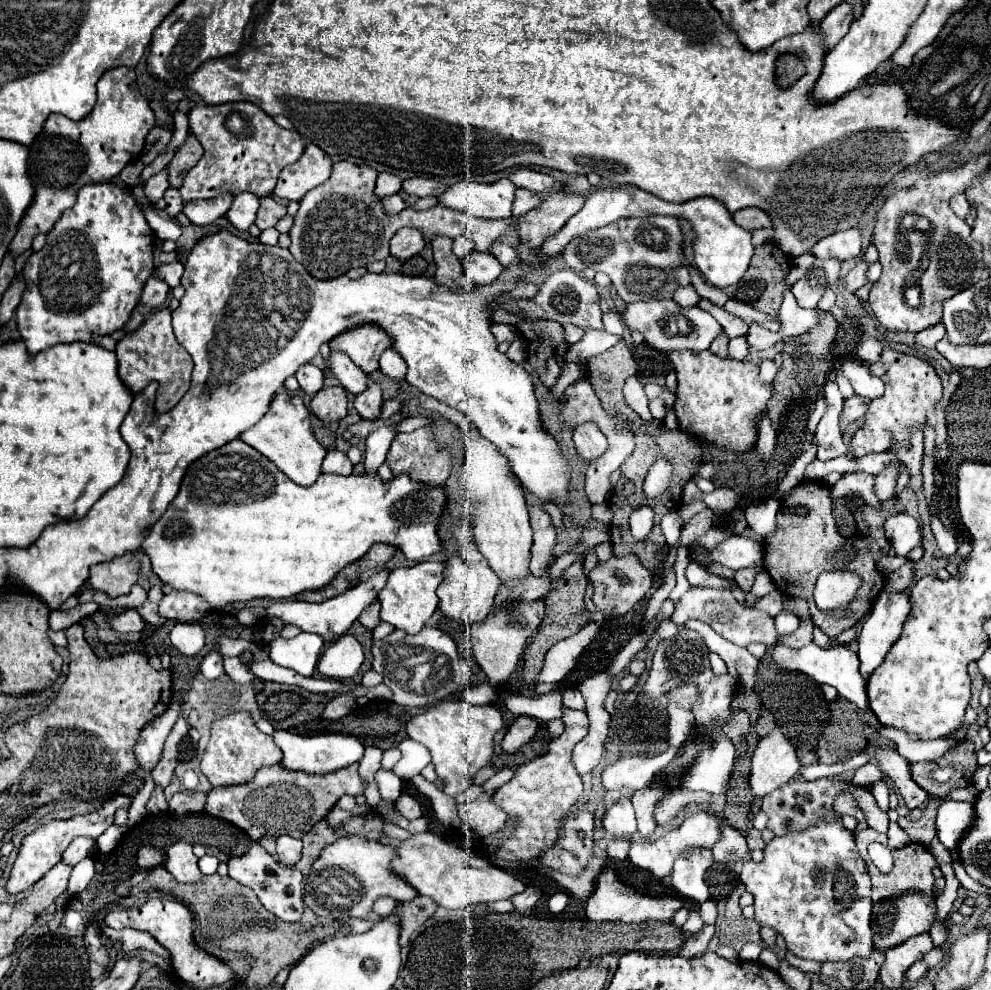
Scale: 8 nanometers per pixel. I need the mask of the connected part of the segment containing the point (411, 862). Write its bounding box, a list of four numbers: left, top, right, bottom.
[392,832,524,908]

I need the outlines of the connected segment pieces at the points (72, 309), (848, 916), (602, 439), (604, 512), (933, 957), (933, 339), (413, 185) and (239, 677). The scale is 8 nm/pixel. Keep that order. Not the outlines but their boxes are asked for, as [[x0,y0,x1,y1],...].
[[16,182,156,354],[740,816,872,962],[574,422,608,462],[592,504,612,524],[924,948,946,968],[914,324,946,348],[402,178,448,196],[224,656,254,684]]

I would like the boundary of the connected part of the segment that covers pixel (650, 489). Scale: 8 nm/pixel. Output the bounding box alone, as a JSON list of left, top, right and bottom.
[644,456,672,498]

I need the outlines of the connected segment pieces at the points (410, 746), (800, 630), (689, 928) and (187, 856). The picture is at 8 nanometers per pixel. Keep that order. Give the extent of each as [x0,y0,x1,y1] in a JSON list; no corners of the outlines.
[[392,738,430,782],[780,620,812,648],[682,910,704,934],[164,842,202,882]]

